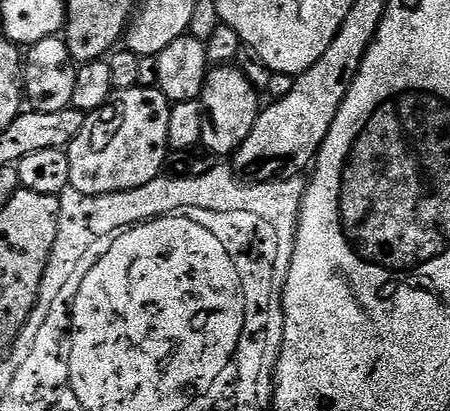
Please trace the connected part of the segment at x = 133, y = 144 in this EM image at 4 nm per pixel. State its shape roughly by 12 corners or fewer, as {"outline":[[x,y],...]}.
{"outline":[[121,88],[68,144],[83,196],[160,179],[172,104]]}

